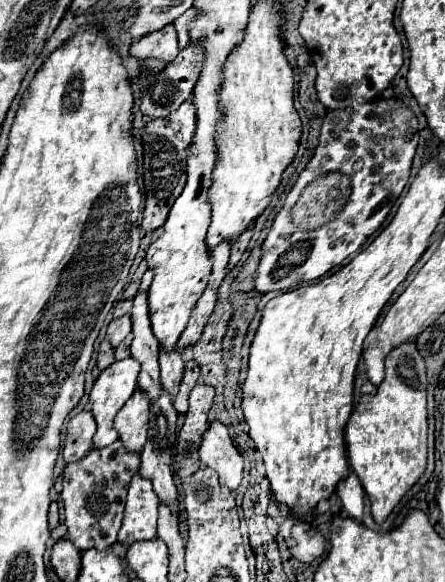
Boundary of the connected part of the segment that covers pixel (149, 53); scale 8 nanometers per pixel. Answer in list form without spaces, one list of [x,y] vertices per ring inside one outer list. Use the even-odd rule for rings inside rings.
[[[173,23],[165,25],[159,31],[143,35],[139,41],[133,41],[129,47],[129,53],[135,55],[137,59],[155,57],[165,63],[175,59],[175,55],[179,53],[179,47],[177,47],[177,31],[175,31]]]

